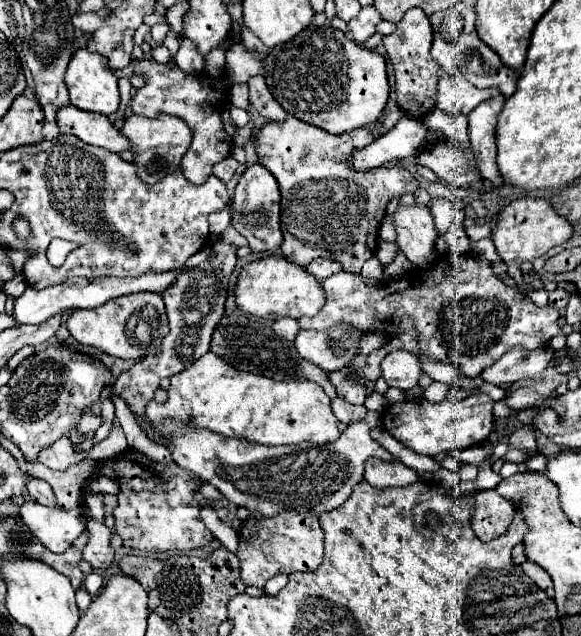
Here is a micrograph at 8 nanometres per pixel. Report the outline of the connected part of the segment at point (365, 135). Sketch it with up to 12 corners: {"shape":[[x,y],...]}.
{"shape":[[369,127],[351,131],[353,145],[365,147],[375,139]]}

